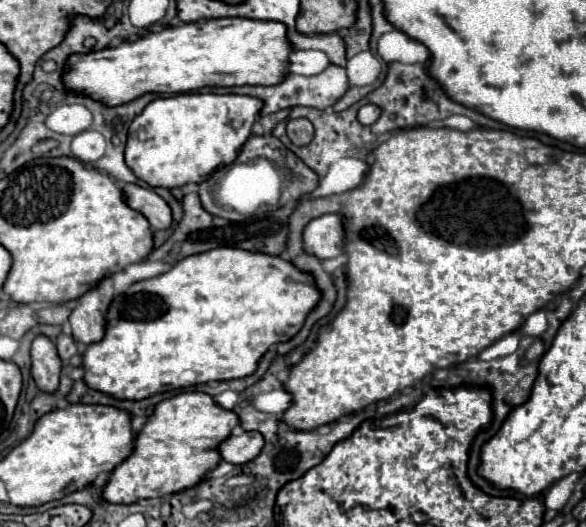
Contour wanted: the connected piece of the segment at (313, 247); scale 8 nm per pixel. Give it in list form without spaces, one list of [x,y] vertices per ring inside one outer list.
[[[324,214],[312,220],[304,228],[304,248],[318,256],[324,270],[330,274],[344,267],[347,263],[344,253],[344,216]]]

